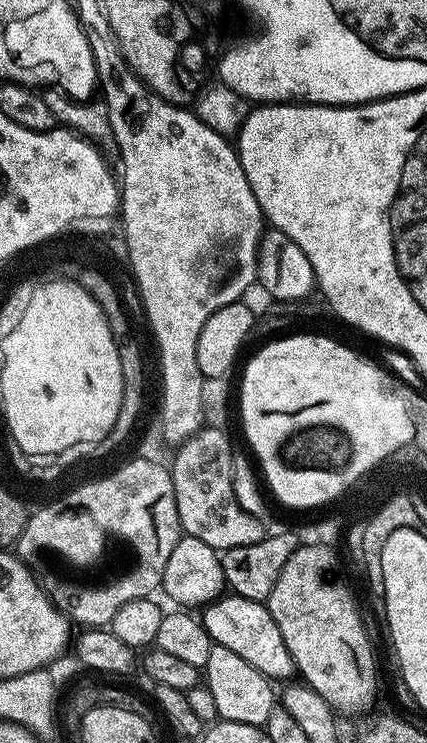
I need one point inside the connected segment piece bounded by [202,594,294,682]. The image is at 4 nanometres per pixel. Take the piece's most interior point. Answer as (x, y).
(241, 624)

